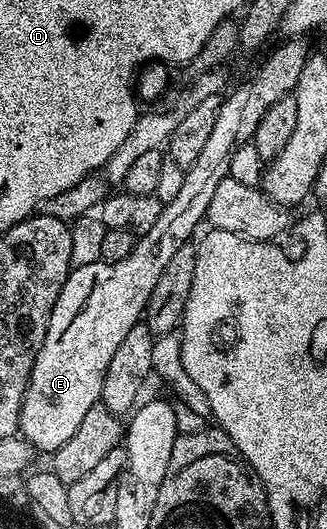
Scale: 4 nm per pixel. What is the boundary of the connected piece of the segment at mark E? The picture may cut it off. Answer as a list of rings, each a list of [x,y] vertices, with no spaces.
[[[302,37],[280,41],[280,46],[256,68],[255,75],[245,79],[228,98],[220,101],[213,133],[201,148],[201,156],[184,169],[177,196],[164,205],[153,228],[136,237],[133,252],[129,252],[125,260],[100,260],[76,266],[67,275],[51,309],[45,340],[35,352],[31,379],[27,381],[19,413],[19,434],[36,451],[53,452],[61,448],[61,444],[77,432],[85,412],[100,405],[109,360],[129,330],[141,322],[149,292],[153,292],[153,284],[157,284],[157,276],[161,276],[173,252],[190,239],[187,237],[198,228],[199,221],[204,221],[214,189],[222,178],[232,173],[231,157],[235,154],[235,145],[238,142],[250,143],[257,132],[257,124],[261,124],[261,116],[294,91],[301,68],[309,57],[309,49],[303,42]]]

